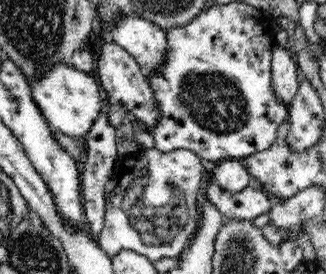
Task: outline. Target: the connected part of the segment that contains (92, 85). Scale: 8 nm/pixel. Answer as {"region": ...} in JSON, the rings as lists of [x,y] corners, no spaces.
{"region":[[[57,64],[49,72],[45,72],[39,80],[29,80],[32,96],[48,121],[53,132],[60,132],[72,138],[85,137],[91,131],[93,122],[97,121],[103,97],[103,89],[99,81],[93,79],[94,73],[88,73],[67,64]]]}

